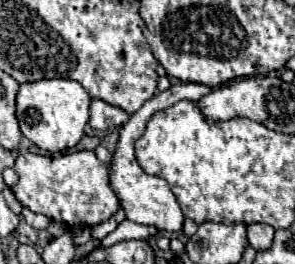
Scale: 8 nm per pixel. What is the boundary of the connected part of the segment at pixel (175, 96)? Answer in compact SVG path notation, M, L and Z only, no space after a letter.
M179 83L179 85L171 85L167 91L163 93L155 93L137 113L133 113L129 117L129 121L121 127L119 131L119 141L117 141L117 147L113 151L113 159L109 163L109 181L111 181L111 187L121 203L121 207L125 209L125 217L133 223L141 223L141 225L155 225L157 229L161 231L181 231L183 227L183 213L181 213L181 207L177 205L177 199L173 197L171 189L169 189L169 183L167 181L161 181L159 177L149 177L137 163L135 159L135 141L143 135L145 131L145 121L149 121L149 117L181 99L187 99L187 101L199 101L203 95L211 93L213 89L207 87L207 85L201 85L201 83Z

